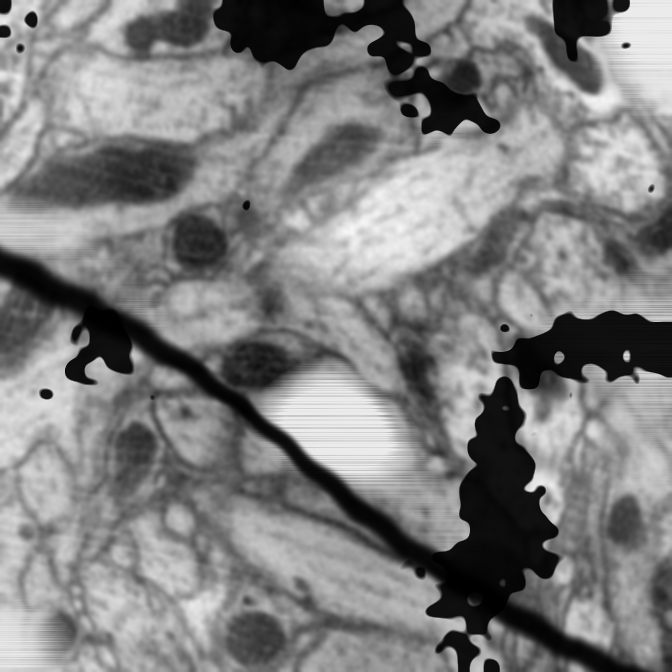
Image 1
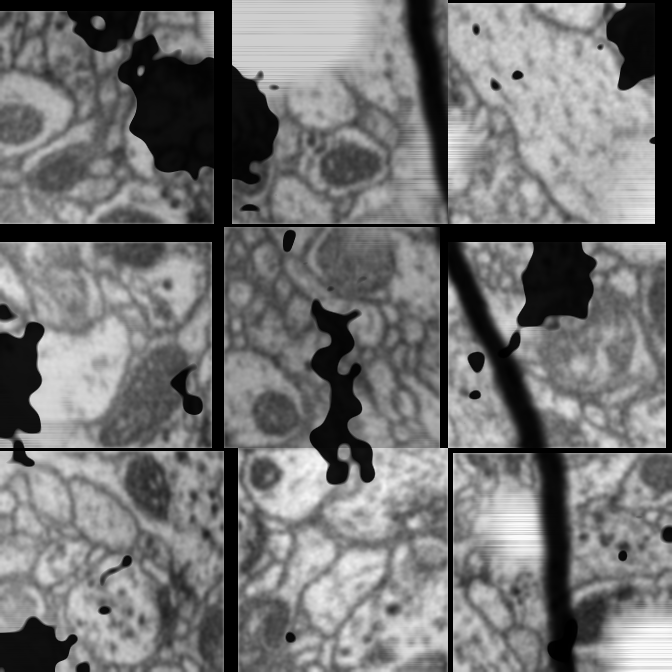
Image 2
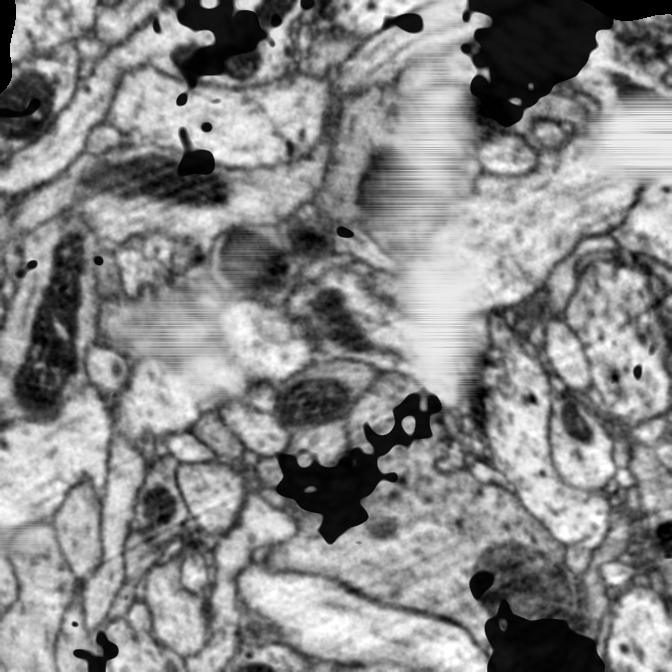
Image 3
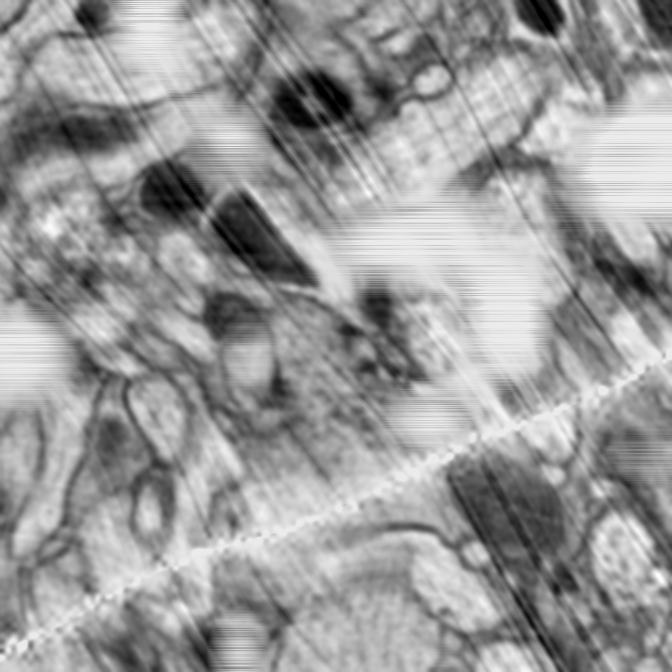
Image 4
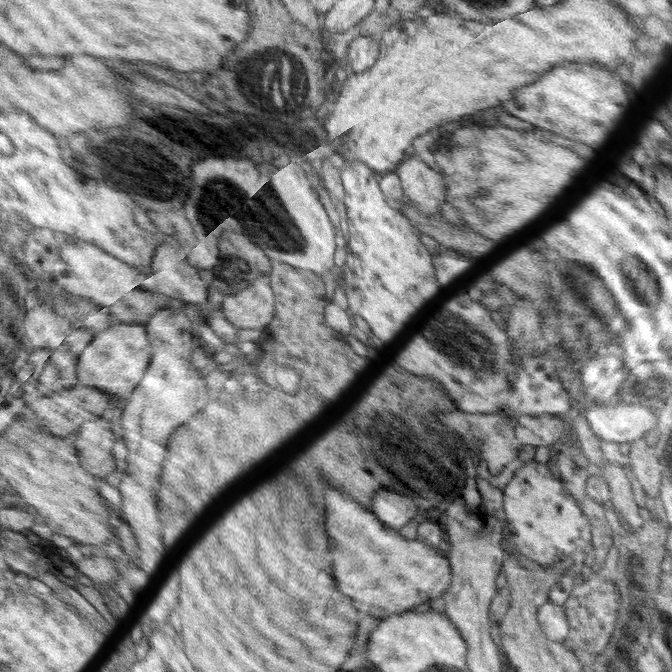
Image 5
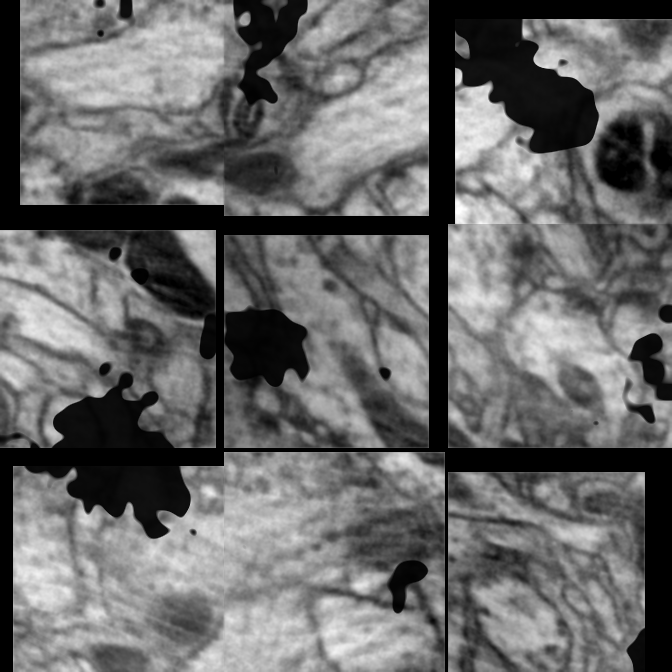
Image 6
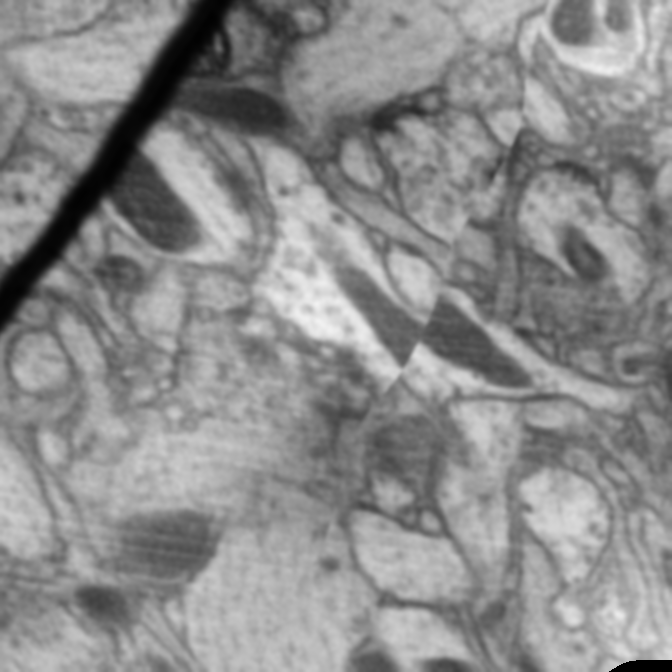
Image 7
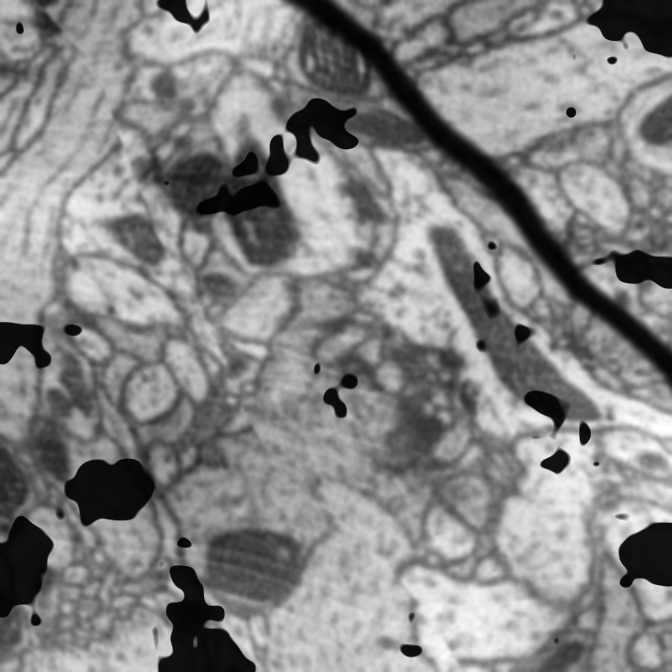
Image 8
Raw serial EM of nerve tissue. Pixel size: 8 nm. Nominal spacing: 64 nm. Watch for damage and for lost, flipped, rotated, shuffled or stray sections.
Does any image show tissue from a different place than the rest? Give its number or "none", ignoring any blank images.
2

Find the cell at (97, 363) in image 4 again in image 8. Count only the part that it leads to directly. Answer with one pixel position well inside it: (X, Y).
(95, 346)

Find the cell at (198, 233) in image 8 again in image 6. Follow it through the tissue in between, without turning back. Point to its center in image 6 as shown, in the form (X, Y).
(110, 304)

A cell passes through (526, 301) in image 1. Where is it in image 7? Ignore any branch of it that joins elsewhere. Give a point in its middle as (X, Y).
(358, 162)

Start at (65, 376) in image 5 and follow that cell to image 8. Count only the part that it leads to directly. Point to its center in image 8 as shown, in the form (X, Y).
(116, 373)

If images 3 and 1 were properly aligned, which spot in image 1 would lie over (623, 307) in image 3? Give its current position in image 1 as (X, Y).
(579, 249)

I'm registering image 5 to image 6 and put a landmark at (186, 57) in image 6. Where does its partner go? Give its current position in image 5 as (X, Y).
(174, 16)

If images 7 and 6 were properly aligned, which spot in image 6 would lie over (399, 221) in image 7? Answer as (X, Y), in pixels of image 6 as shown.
(389, 288)

